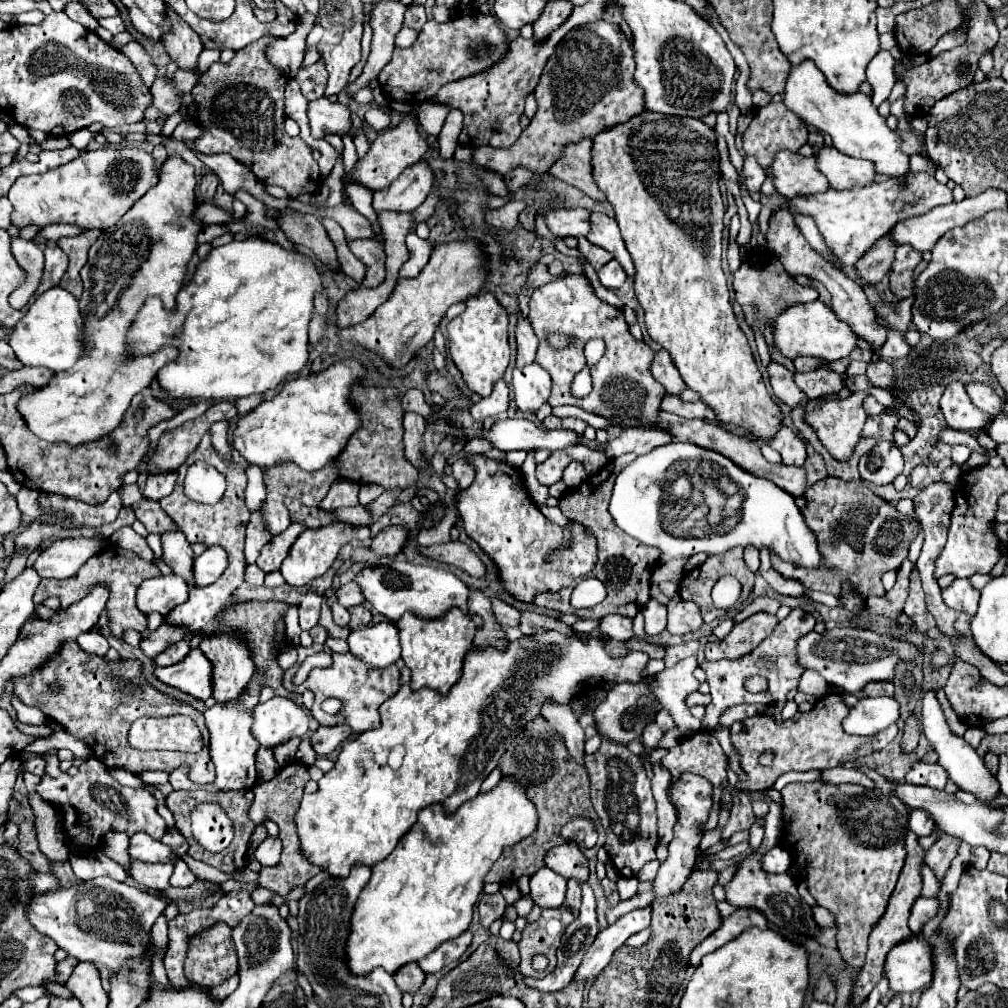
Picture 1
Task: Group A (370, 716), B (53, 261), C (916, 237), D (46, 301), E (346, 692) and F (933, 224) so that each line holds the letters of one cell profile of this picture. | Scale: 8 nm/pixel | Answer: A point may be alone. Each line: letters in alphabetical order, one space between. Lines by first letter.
A E
B
C F
D

